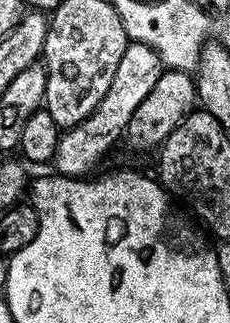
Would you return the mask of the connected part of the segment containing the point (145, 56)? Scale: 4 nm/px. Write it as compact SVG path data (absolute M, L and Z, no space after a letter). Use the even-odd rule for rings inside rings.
M137 41L129 43L126 51L122 51L122 59L118 63L118 71L114 71L114 80L110 82L110 91L94 107L92 114L82 123L74 127L63 130L60 135L60 142L53 155L51 164L56 165L55 172L61 177L78 177L83 178L104 156L108 151L115 147L116 140L125 136L130 119L134 111L142 104L142 99L150 95L154 83L166 72L166 66L160 61L156 50L148 45L143 45Z

